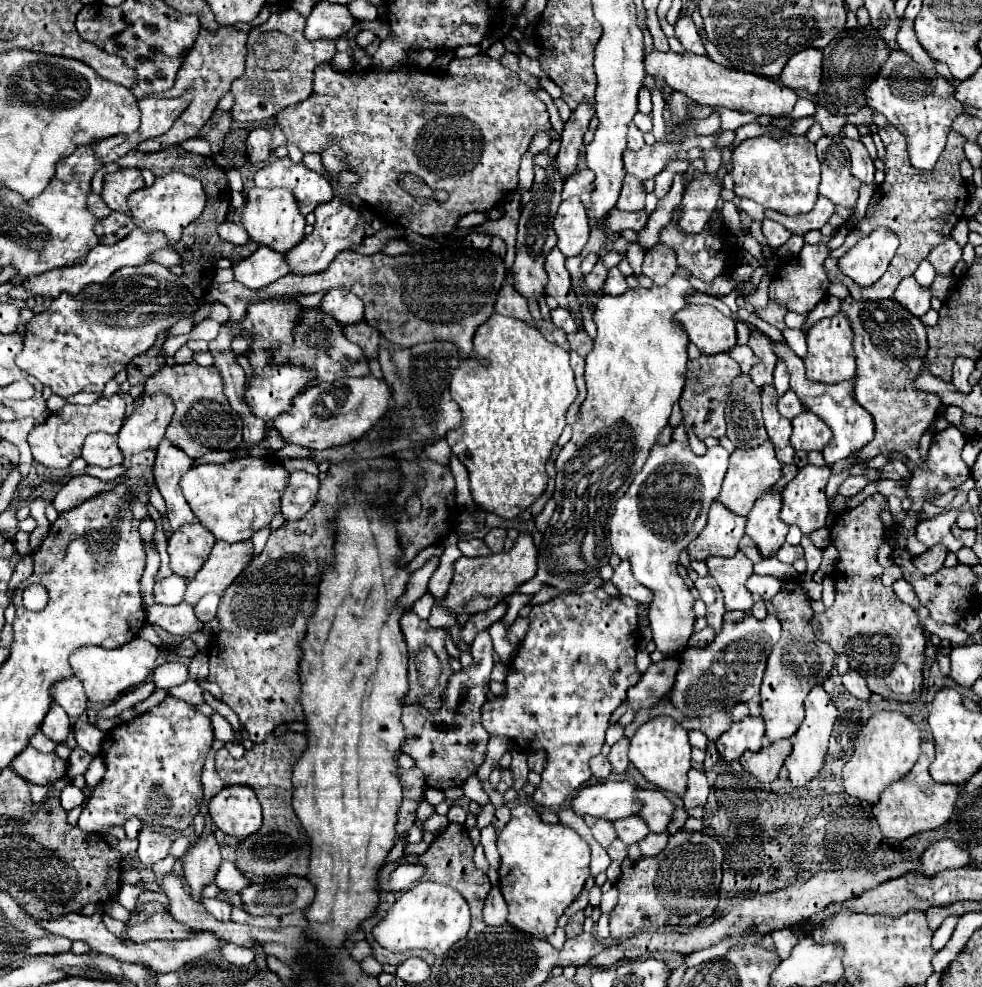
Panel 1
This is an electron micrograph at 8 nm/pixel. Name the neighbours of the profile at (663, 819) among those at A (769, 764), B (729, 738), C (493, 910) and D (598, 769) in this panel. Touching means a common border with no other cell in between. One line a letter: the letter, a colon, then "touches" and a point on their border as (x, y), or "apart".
A: apart
B: apart
C: apart
D: apart

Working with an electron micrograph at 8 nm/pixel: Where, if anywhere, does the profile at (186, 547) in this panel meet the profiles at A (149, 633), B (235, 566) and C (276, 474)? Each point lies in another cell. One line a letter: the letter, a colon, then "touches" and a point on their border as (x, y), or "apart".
A: apart
B: touches (204, 563)
C: touches (208, 530)

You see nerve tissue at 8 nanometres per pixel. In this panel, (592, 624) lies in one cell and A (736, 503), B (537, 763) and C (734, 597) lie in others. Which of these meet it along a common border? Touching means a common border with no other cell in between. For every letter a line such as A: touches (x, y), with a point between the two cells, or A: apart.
A: apart
B: touches (545, 757)
C: apart

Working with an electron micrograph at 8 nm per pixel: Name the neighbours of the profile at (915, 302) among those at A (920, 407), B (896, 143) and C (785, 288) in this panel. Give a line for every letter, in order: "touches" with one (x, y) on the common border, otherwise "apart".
A: touches (904, 308)
B: touches (899, 283)
C: apart

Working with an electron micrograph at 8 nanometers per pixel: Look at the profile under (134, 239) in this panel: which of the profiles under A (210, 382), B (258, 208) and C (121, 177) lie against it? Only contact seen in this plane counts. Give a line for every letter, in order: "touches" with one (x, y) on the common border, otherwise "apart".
A: apart
B: apart
C: apart

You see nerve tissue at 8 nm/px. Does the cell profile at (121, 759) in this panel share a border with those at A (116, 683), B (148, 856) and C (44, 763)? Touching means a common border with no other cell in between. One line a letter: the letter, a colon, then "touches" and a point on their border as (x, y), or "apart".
A: apart
B: touches (150, 827)
C: apart

